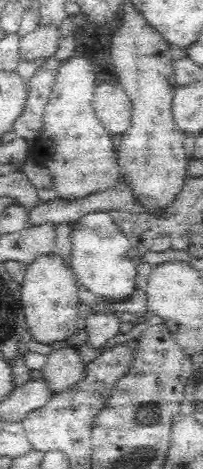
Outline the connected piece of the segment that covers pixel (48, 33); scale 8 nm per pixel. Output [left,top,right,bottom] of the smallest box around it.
[18,27,59,61]

